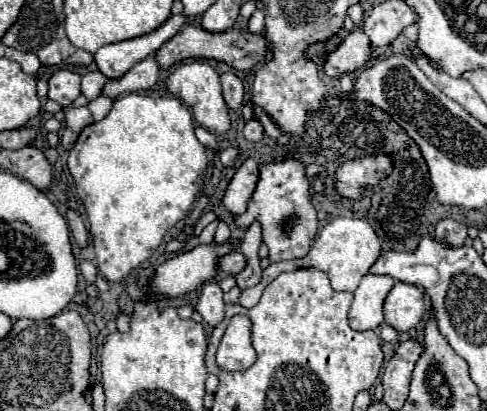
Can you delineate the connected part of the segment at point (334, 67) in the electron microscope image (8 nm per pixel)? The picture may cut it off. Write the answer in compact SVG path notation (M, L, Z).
M356 29L346 35L344 43L328 55L324 73L328 77L342 77L344 73L354 73L362 69L374 55L368 35L362 29Z

